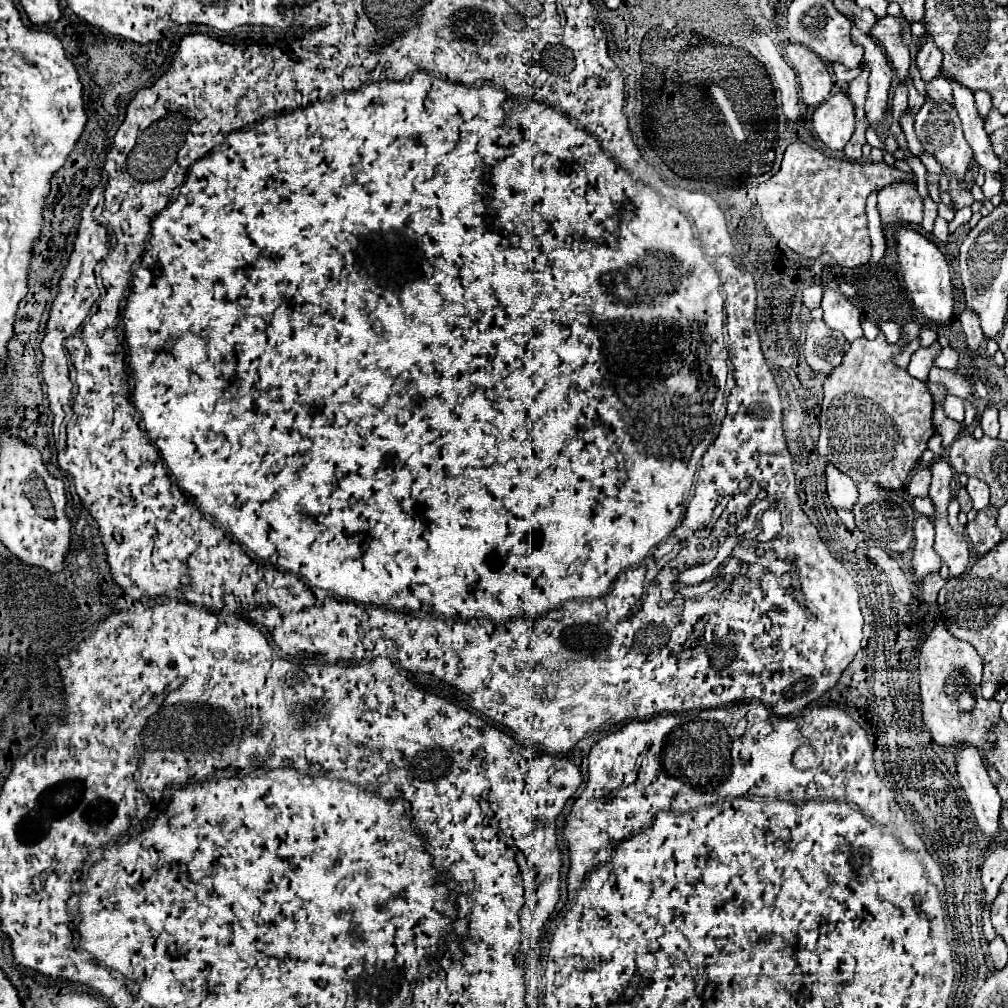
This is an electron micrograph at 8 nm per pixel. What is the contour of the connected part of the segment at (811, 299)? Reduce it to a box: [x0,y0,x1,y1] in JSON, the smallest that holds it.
[803,286,823,308]

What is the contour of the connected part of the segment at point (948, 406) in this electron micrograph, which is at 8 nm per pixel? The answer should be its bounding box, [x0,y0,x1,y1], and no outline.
[944,394,965,422]

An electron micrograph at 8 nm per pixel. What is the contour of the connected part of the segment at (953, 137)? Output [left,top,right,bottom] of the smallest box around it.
[915,100,975,210]

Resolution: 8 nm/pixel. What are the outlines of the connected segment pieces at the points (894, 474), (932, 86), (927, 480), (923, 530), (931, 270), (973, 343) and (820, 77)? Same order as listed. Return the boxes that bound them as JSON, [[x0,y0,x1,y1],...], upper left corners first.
[[817,332,935,488],[927,76,953,104],[909,468,931,496],[913,516,941,580],[895,228,953,322],[959,308,983,350],[785,45,831,106]]

